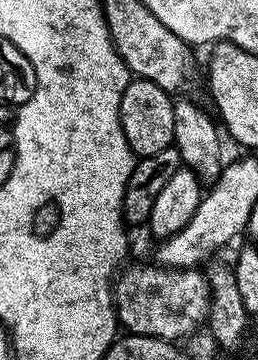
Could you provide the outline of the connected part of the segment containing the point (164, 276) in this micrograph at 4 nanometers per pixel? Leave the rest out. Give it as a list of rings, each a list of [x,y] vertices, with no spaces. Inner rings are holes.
[[[160,264],[129,266],[116,275],[112,287],[117,321],[130,334],[181,340],[209,320],[209,280],[200,269],[171,270]]]

